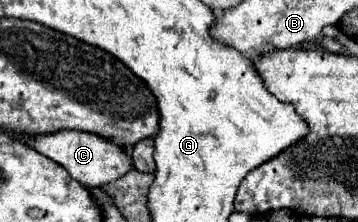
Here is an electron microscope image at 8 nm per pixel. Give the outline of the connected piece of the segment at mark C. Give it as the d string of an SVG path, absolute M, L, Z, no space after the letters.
M64 130L58 134L38 135L34 142L30 142L30 146L36 148L40 154L48 156L50 160L58 162L60 166L64 166L74 180L92 188L110 184L132 168L132 158L126 154L124 148L120 148L112 140L106 140L104 136L84 130Z

